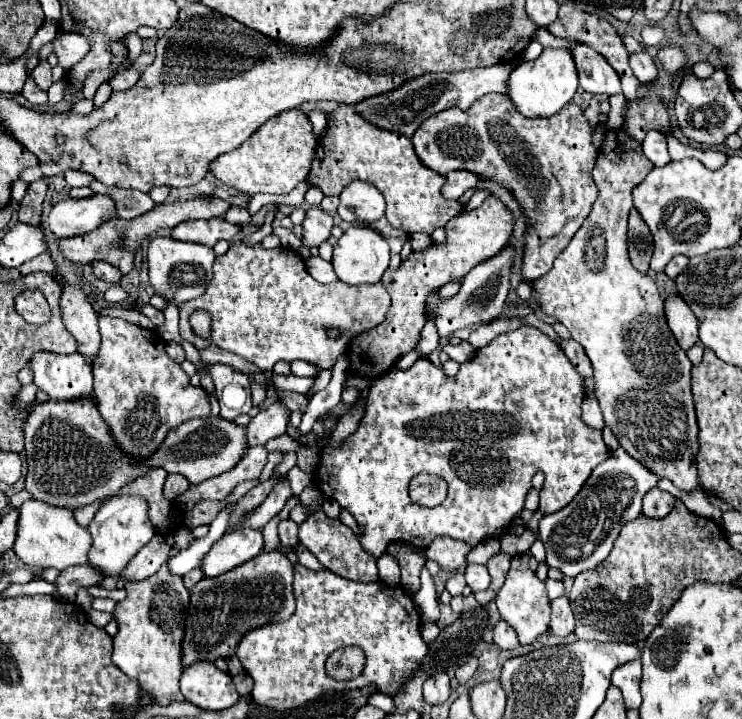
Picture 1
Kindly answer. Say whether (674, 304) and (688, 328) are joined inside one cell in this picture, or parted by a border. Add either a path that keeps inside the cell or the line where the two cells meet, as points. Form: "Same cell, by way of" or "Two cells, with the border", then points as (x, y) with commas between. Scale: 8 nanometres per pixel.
Same cell, by way of (679, 317)

